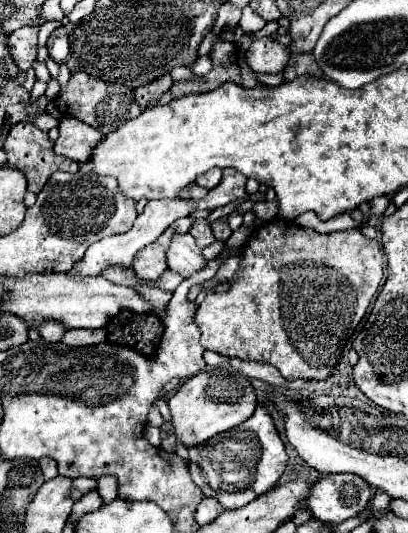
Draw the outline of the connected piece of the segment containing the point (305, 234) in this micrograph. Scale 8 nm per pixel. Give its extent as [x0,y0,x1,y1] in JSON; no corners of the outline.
[195,219,383,379]

